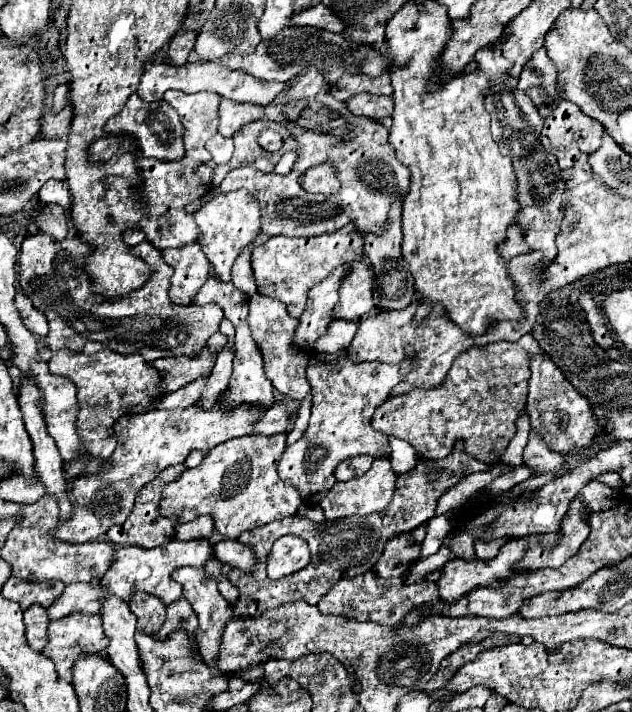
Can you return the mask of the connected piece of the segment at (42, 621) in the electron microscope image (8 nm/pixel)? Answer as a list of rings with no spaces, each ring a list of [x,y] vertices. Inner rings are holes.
[[[30,605],[24,611],[24,625],[26,625],[26,641],[34,651],[42,651],[46,645],[46,629],[48,629],[46,609],[42,605]]]

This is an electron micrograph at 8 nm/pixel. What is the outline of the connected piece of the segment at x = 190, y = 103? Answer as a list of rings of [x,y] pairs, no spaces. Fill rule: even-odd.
[[[166,91],[164,101],[178,111],[180,121],[186,127],[184,133],[186,157],[200,163],[208,163],[212,157],[210,151],[204,147],[204,143],[214,133],[218,133],[220,95],[218,93],[186,95],[182,91]]]

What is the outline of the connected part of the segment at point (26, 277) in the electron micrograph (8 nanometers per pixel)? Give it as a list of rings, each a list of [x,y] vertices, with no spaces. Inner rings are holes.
[[[36,233],[26,237],[20,247],[20,287],[32,299],[32,305],[48,319],[50,333],[46,335],[46,345],[50,351],[70,349],[92,355],[102,349],[110,349],[122,355],[138,353],[146,361],[182,355],[196,357],[206,347],[206,341],[220,329],[222,309],[218,305],[174,305],[168,299],[172,267],[162,261],[162,251],[152,247],[150,241],[142,241],[132,247],[132,253],[150,265],[154,277],[146,281],[142,289],[118,301],[104,301],[100,295],[90,291],[90,279],[82,265],[84,257],[90,253],[90,245],[74,235],[68,235],[62,243],[56,243],[52,237]]]

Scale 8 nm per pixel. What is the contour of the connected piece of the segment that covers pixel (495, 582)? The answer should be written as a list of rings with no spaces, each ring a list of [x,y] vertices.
[[[512,539],[508,543],[502,545],[500,553],[494,559],[474,559],[474,561],[462,561],[462,559],[452,559],[442,567],[442,577],[436,581],[436,585],[440,587],[442,593],[442,601],[446,603],[454,603],[458,599],[462,599],[466,593],[478,589],[478,587],[490,587],[490,589],[500,589],[510,577],[518,575],[516,567],[518,561],[522,561],[522,557],[526,555],[526,539]]]

